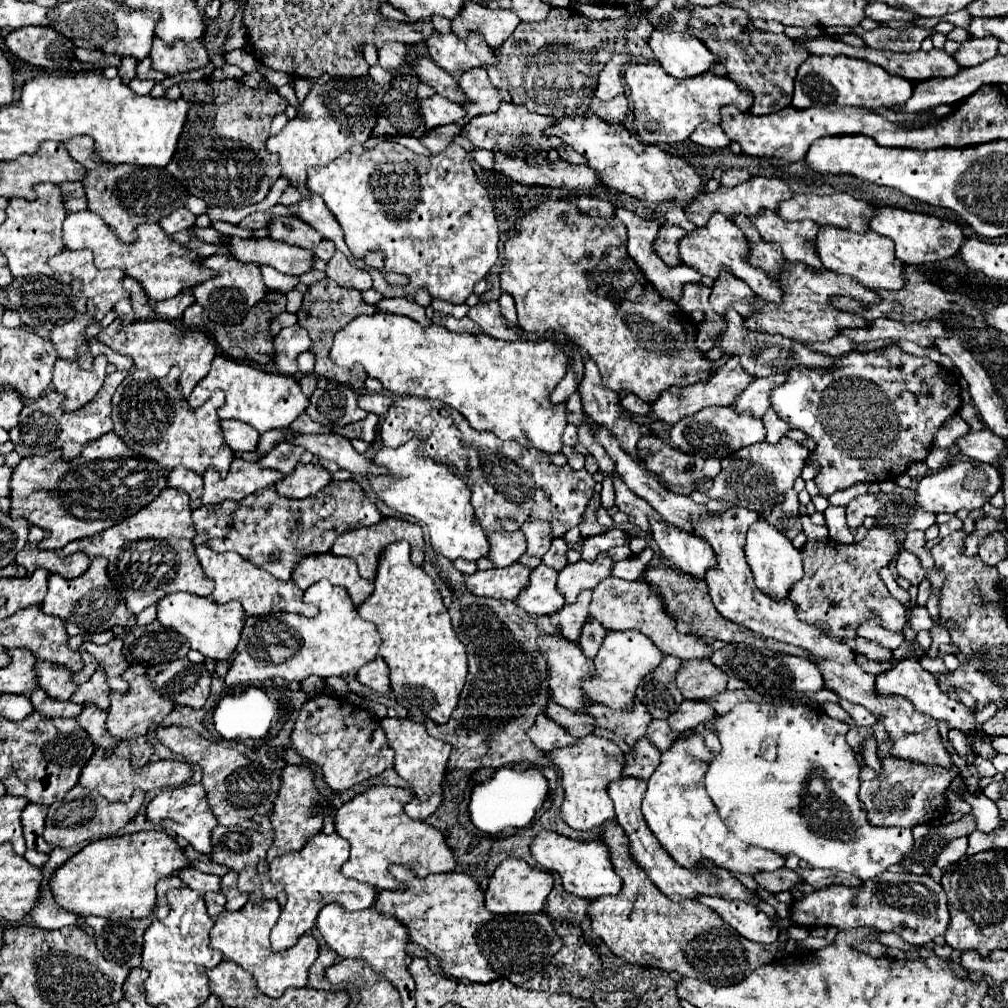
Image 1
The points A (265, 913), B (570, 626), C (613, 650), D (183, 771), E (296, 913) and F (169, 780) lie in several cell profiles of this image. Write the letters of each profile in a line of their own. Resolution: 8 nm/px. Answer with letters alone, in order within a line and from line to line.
A
B
C
D F
E

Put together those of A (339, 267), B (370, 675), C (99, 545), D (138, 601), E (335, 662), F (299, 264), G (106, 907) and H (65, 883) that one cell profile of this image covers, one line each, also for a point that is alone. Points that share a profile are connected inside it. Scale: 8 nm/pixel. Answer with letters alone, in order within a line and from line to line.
A
B
C D
E
F
G H

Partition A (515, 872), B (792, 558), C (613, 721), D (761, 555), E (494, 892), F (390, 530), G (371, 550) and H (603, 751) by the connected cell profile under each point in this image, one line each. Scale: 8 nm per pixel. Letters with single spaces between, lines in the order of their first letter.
A E
B D
C
F G
H

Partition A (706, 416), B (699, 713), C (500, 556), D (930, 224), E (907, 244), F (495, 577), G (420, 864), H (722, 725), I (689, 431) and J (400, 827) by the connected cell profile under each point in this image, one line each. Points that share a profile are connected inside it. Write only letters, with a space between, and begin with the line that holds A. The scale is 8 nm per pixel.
A I
B
C
D E
F
G J
H

